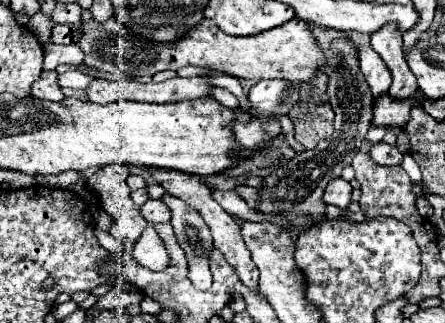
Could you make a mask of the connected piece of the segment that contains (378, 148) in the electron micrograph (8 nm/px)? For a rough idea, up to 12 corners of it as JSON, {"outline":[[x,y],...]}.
{"outline":[[388,143],[370,147],[370,157],[378,165],[400,165],[402,153]]}

